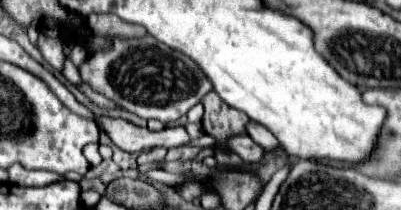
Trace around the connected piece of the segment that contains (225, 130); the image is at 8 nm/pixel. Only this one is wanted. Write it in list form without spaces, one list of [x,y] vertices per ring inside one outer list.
[[[214,91],[204,95],[202,105],[204,105],[204,119],[202,119],[204,131],[216,137],[220,147],[226,141],[226,137],[234,133],[244,133],[244,125],[248,117],[242,111],[228,107]]]

